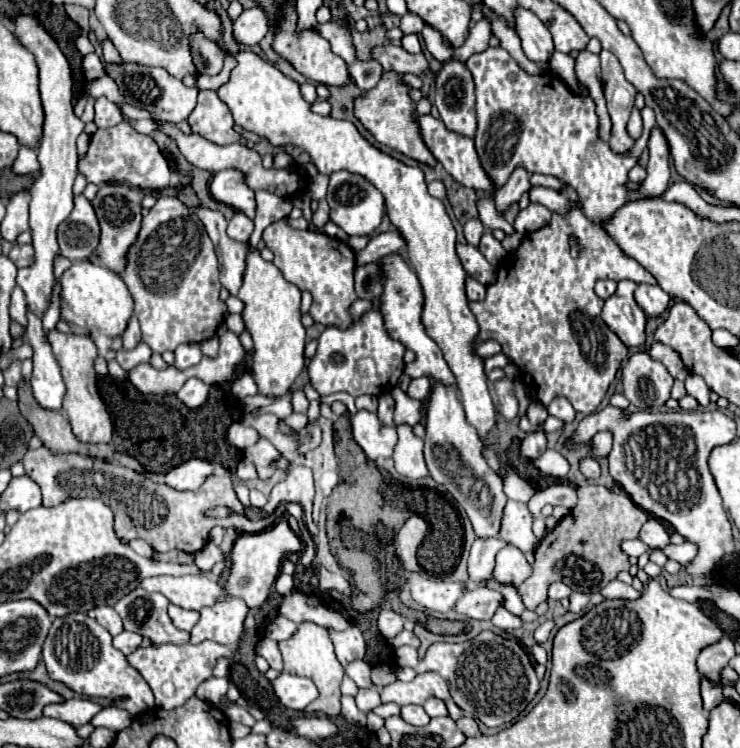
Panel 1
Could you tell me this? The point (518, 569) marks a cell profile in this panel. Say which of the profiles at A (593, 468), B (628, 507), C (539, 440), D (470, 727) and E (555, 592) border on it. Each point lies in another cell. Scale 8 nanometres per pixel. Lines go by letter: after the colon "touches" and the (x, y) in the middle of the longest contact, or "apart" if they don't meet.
A: apart
B: touches (527, 578)
C: apart
D: apart
E: apart

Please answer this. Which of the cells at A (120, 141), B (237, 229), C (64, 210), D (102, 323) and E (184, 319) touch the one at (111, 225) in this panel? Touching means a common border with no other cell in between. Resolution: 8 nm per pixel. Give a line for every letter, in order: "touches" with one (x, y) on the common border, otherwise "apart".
A: touches (126, 184)
B: apart
C: apart
D: touches (109, 268)
E: touches (131, 245)

